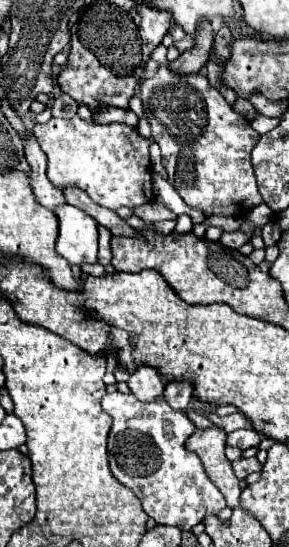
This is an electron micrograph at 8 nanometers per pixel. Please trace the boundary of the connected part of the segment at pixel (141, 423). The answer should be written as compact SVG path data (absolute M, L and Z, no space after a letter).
M120 391L106 393L102 409L112 417L108 435L110 471L122 485L138 495L148 517L160 525L190 531L206 515L216 515L226 507L220 489L210 481L202 461L184 449L184 441L196 429L186 413L170 409L164 397L138 401L132 393Z

